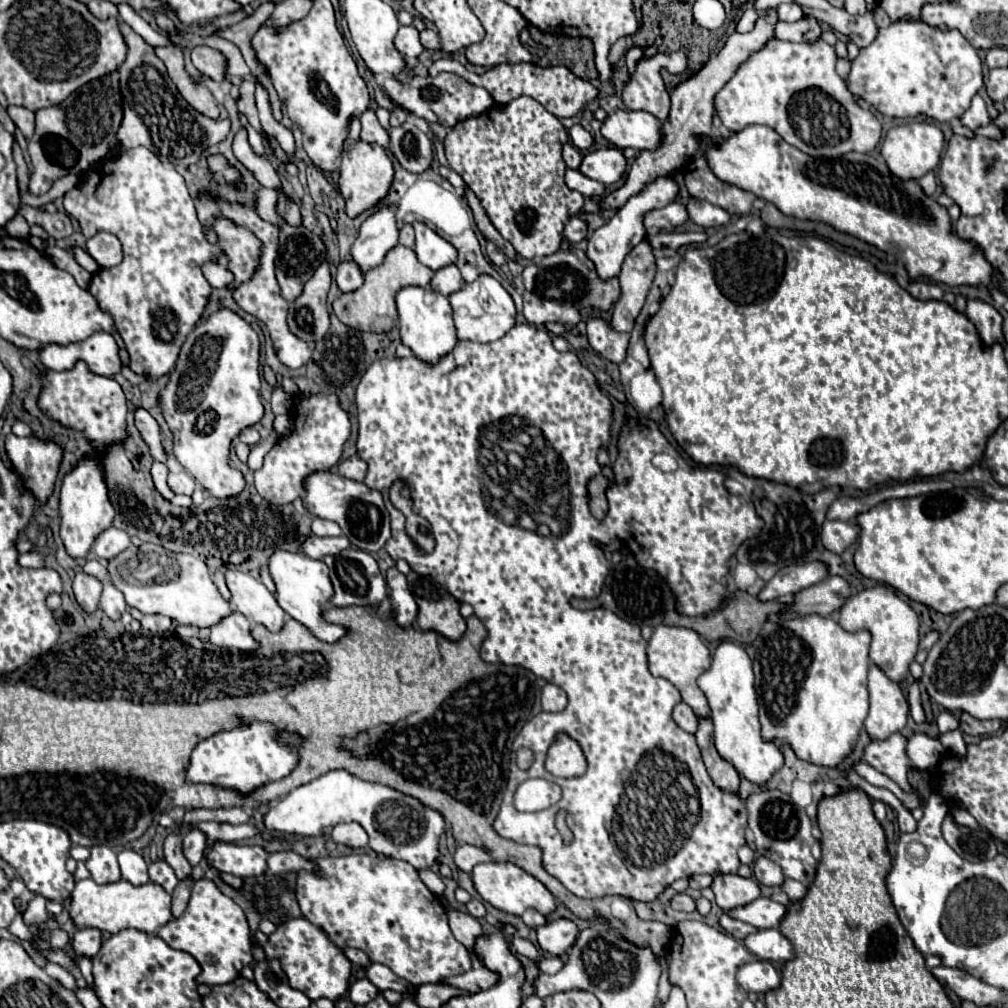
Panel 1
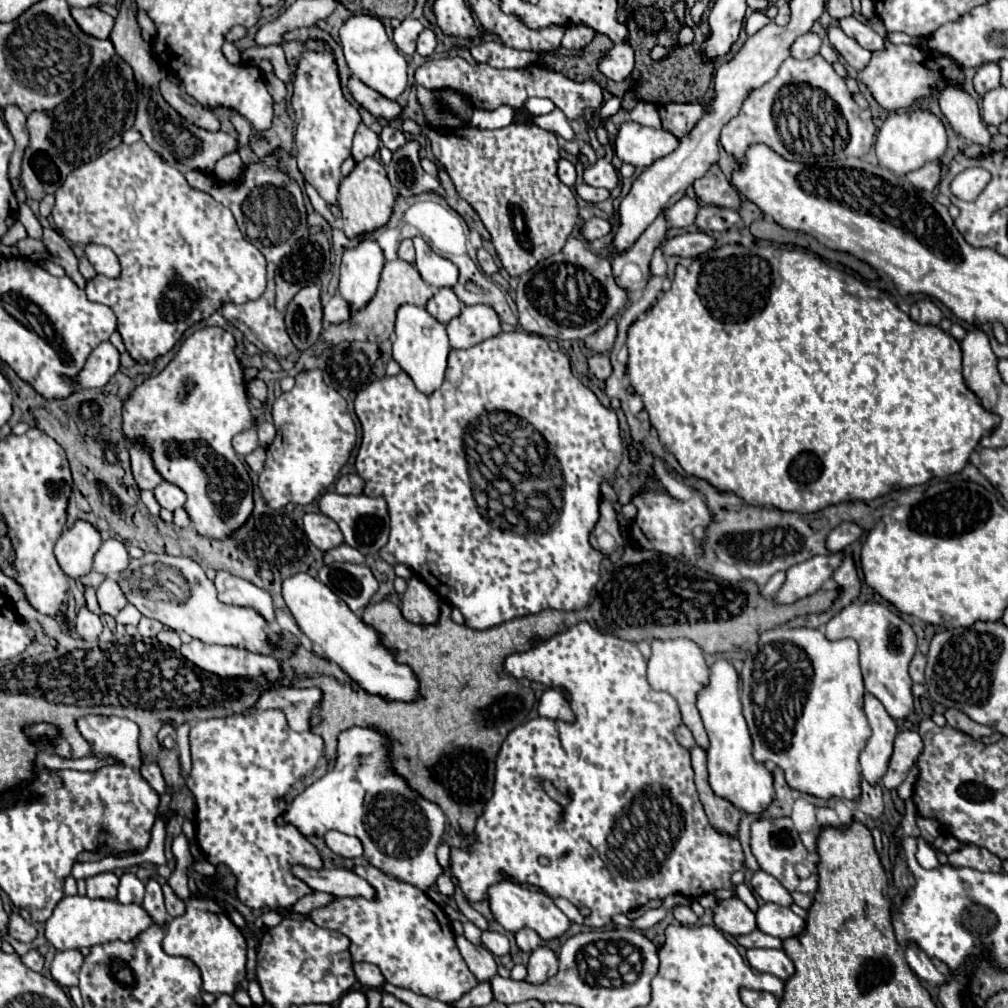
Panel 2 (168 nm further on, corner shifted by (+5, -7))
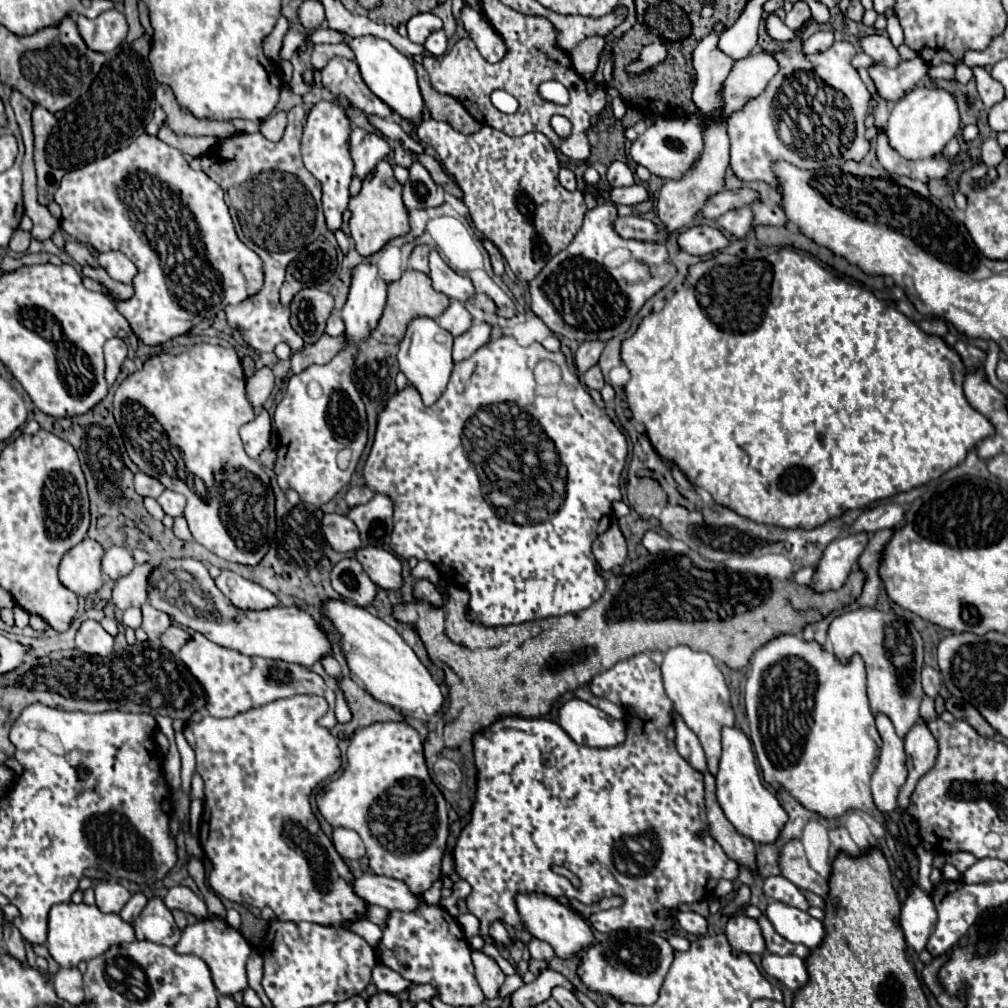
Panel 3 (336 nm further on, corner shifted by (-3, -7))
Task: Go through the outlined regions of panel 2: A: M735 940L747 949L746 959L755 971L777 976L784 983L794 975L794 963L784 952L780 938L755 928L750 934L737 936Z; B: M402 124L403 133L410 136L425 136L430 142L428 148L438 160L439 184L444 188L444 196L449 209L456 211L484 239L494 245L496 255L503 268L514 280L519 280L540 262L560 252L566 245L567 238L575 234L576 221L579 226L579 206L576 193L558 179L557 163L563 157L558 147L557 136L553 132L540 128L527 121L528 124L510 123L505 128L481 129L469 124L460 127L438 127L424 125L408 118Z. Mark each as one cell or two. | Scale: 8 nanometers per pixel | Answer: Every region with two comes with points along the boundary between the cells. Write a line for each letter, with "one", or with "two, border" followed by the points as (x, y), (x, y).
A: two, border (747, 949), (750, 947), (782, 949)
B: two, border (440, 167), (446, 172), (456, 192), (479, 217), (479, 220), (489, 234), (489, 238)

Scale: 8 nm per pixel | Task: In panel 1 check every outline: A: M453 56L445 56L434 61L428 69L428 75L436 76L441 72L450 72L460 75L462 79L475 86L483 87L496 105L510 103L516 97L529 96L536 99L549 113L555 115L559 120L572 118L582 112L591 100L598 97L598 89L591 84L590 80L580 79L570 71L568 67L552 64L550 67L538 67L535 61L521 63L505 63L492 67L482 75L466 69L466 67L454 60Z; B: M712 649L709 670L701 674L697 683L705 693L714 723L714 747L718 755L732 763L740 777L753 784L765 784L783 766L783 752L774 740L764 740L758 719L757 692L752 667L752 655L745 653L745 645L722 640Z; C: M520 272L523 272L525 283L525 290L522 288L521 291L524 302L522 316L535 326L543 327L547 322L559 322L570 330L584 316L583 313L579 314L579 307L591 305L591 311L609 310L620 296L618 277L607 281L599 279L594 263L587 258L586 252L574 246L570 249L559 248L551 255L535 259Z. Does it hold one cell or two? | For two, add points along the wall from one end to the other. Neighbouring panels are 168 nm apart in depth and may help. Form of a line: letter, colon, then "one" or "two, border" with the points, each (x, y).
A: one
B: one
C: one

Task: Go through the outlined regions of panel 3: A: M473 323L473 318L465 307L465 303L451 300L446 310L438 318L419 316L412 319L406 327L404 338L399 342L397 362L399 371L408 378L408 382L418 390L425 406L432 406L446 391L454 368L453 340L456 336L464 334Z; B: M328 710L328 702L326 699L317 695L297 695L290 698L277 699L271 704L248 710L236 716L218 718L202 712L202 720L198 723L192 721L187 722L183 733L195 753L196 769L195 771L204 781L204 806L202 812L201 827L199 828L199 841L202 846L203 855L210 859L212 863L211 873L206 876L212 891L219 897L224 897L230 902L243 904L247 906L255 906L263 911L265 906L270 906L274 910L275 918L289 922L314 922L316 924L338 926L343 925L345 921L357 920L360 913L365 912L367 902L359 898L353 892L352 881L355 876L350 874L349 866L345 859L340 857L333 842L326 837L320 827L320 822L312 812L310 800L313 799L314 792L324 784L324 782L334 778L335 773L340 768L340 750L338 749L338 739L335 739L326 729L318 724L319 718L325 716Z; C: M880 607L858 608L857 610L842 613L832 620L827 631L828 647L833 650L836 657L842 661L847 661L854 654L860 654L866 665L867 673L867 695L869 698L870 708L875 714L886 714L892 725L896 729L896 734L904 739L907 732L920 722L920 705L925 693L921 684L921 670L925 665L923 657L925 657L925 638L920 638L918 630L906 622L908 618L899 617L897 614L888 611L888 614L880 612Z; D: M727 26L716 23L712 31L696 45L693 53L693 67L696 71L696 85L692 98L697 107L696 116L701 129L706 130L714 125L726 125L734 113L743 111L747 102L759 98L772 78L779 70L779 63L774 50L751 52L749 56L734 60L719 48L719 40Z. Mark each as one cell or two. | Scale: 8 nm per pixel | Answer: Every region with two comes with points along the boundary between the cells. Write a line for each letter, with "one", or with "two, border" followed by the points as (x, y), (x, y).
A: two, border (436, 319), (435, 321), (439, 325), (455, 336)
B: one
C: one
D: two, border (735, 60), (719, 89), (720, 105), (708, 114), (698, 116)

